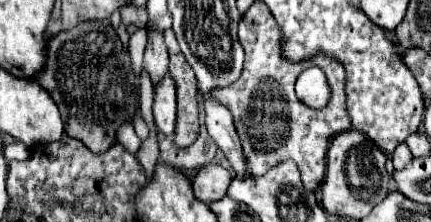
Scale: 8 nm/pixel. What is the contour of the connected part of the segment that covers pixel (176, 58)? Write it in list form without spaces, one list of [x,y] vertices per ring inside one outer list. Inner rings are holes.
[[[166,31],[164,35],[166,47],[170,53],[170,73],[176,79],[178,89],[178,111],[176,111],[176,131],[174,131],[174,145],[188,147],[196,141],[200,133],[200,111],[198,111],[198,85],[194,79],[192,67],[186,63],[184,55],[178,49],[174,39],[174,31]]]

